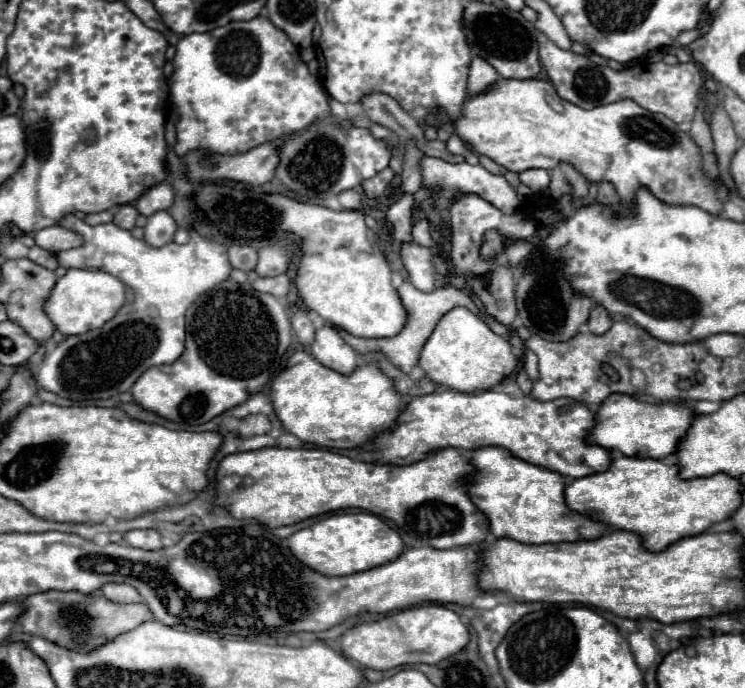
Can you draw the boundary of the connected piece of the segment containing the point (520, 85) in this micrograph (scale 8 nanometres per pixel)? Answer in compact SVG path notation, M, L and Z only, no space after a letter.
M499 79L483 93L469 95L461 107L459 119L451 119L443 109L433 109L423 117L423 125L435 125L435 129L451 127L451 135L457 135L465 145L471 145L473 153L485 155L515 173L533 167L549 171L557 163L567 161L575 165L587 181L611 181L627 205L635 201L637 187L647 187L657 199L669 205L695 205L707 213L717 213L727 199L727 189L723 185L715 189L711 181L705 181L701 171L701 153L691 135L681 131L671 119L651 113L631 99L595 109L581 109L569 101L563 101L549 81Z

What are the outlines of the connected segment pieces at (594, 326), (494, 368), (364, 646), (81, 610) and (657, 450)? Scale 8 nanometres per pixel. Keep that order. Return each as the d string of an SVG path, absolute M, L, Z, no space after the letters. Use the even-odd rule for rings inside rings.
M599 305L593 307L591 317L589 317L589 321L587 321L591 333L595 333L595 335L603 335L603 333L607 333L607 329L611 327L611 323L613 323L613 319L607 315L607 311L605 311L603 307L599 307Z
M455 307L441 317L439 325L423 345L419 367L425 371L425 377L437 385L445 385L459 393L477 393L489 391L509 377L517 369L517 359L511 353L511 345L495 335L479 315Z
M419 605L387 615L385 619L361 623L349 629L341 637L343 655L355 661L361 667L387 671L399 665L417 665L429 663L437 665L439 661L453 657L459 649L465 649L469 643L469 631L461 623L459 615L443 605Z
M47 591L47 593L37 593L27 597L23 605L27 605L27 613L19 617L19 625L25 633L49 639L61 647L77 649L81 653L87 653L111 641L113 637L135 629L137 625L149 619L149 607L145 603L131 603L131 605L111 603L109 599L103 597L101 591L91 595L83 595L77 591L69 591L69 593ZM75 613L77 613L77 619L75 619Z
M613 393L603 401L595 413L595 425L589 429L585 441L599 445L607 451L617 451L627 457L663 459L675 453L677 441L687 433L693 413L677 401L667 403L641 403L631 395Z

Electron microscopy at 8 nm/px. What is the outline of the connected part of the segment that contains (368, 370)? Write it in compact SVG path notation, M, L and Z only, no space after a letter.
M293 351L287 355L285 369L271 379L271 401L287 433L327 449L351 449L367 443L385 429L393 429L405 405L395 393L391 379L383 375L375 363L357 367L345 377L315 361L307 351Z

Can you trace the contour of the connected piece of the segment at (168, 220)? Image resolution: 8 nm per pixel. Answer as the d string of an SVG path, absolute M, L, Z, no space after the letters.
M157 211L147 219L145 225L145 241L151 247L163 247L173 241L177 225L167 211Z

